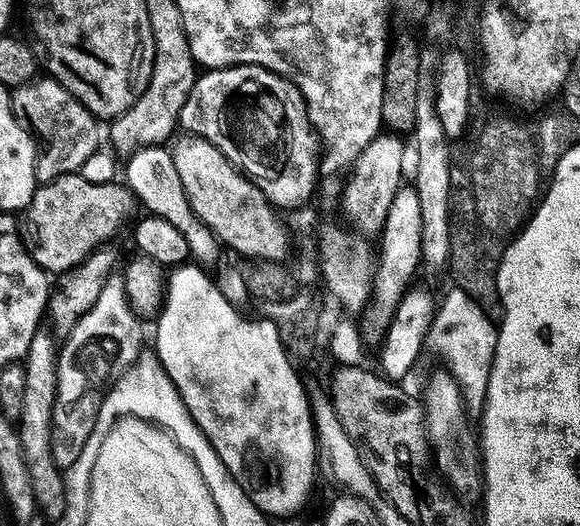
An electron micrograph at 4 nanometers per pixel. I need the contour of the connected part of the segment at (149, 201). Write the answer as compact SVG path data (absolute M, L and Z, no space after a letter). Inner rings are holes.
M153 145L144 149L138 149L124 165L125 184L134 192L137 204L146 208L147 214L168 219L172 227L177 227L188 239L191 258L203 267L211 267L218 261L218 249L220 242L214 236L213 231L203 223L192 211L188 195L184 191L184 183L180 183L180 174L176 172L174 154L169 148L161 145Z

